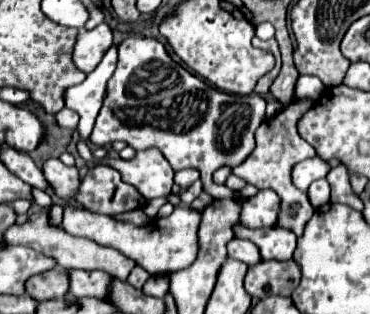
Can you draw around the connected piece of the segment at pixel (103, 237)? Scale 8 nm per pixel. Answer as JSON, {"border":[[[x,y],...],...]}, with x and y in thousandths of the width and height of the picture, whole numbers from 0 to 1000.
{"border":[[[170,650],[170,713],[165,726],[214,758],[241,758],[262,771],[268,783],[295,783],[338,809],[343,822],[365,828],[386,860],[397,860],[408,879],[419,873],[462,873],[478,860],[511,854],[538,803],[538,764],[532,764],[532,732],[543,707],[543,675],[522,662],[495,662],[478,656],[462,688],[451,694],[424,694],[392,720],[359,720],[349,707],[322,707],[305,688],[284,682],[257,682],[214,650]]]}

